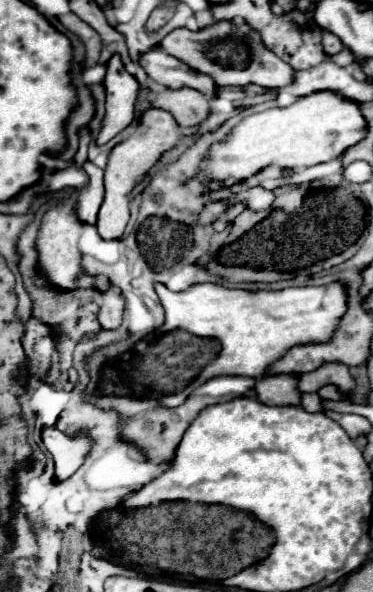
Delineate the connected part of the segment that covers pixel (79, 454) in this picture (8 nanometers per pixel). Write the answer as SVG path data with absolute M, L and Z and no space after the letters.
M46 427L42 431L42 441L54 457L58 481L68 479L82 465L82 461L92 449L92 437L86 435L86 431L76 433L74 437L68 437L56 427Z

